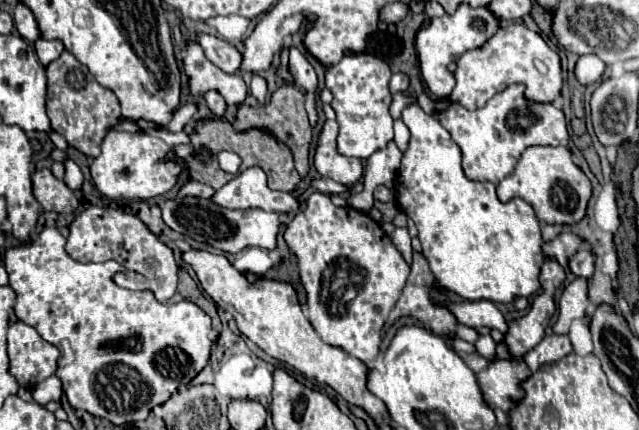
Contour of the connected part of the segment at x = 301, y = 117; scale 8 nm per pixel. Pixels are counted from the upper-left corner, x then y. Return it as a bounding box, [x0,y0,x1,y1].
[233,86,313,176]

